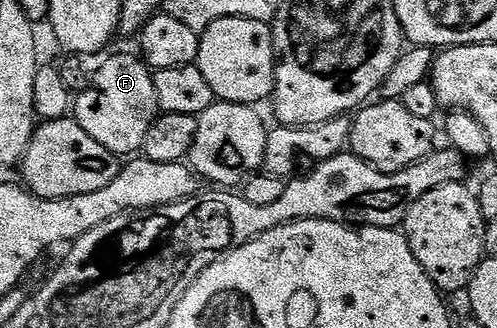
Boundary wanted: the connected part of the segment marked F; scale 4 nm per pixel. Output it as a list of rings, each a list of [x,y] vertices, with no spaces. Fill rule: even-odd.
[[[138,54],[108,57],[72,104],[73,119],[78,121],[84,134],[96,138],[104,150],[112,150],[119,158],[130,158],[142,152],[148,130],[159,112],[154,72]]]

